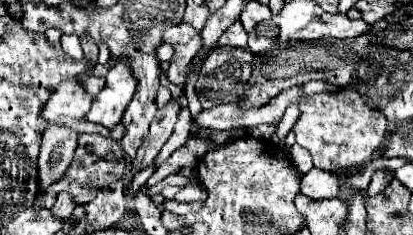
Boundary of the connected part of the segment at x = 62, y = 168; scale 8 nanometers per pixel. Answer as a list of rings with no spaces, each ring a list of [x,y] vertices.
[[[48,126],[40,146],[40,188],[60,180],[72,162],[74,150],[78,146],[78,134],[74,130],[64,130],[64,126]]]

